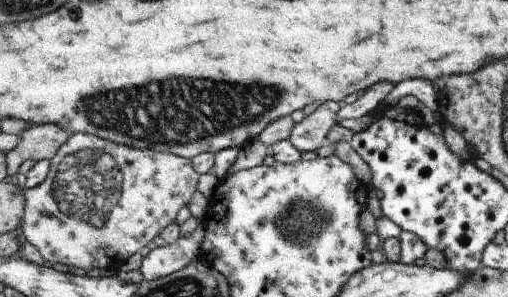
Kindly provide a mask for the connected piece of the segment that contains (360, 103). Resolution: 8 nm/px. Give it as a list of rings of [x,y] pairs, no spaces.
[[[378,82],[374,84],[374,88],[362,92],[353,103],[343,104],[337,124],[341,124],[344,119],[359,119],[372,114],[380,102],[385,102],[394,87],[392,82]]]

